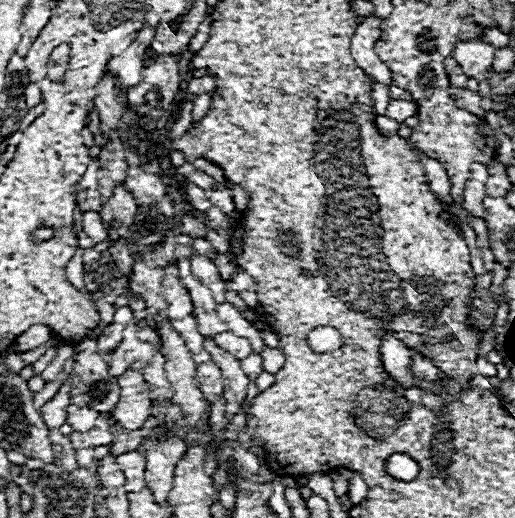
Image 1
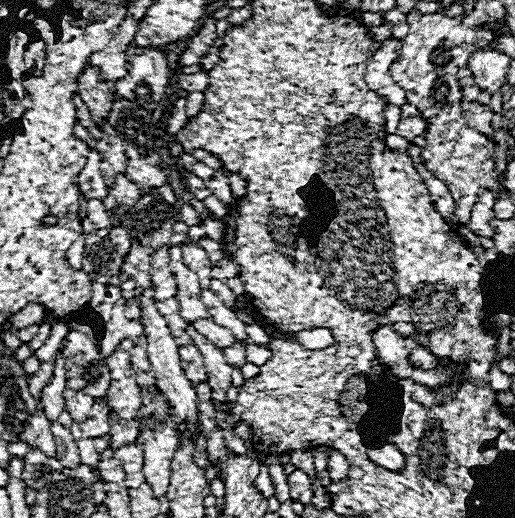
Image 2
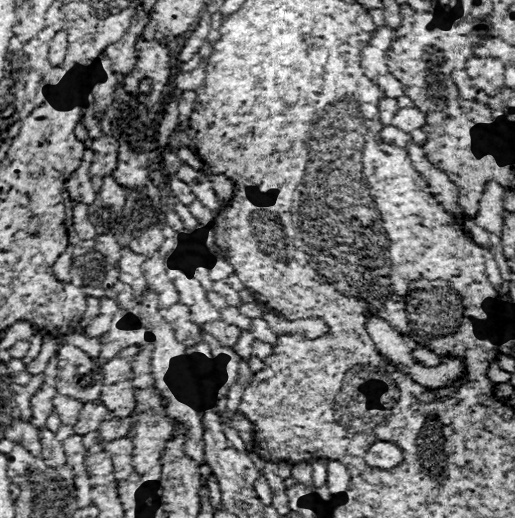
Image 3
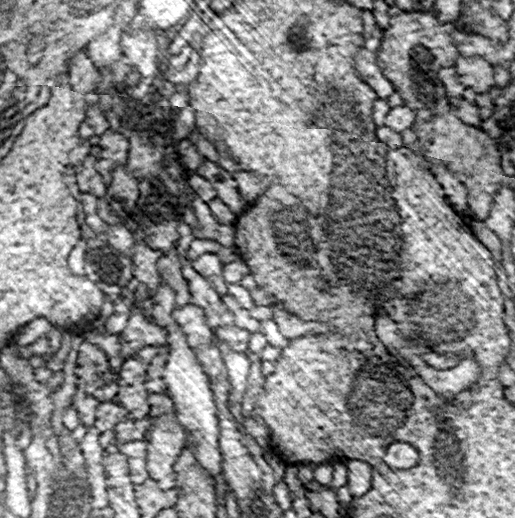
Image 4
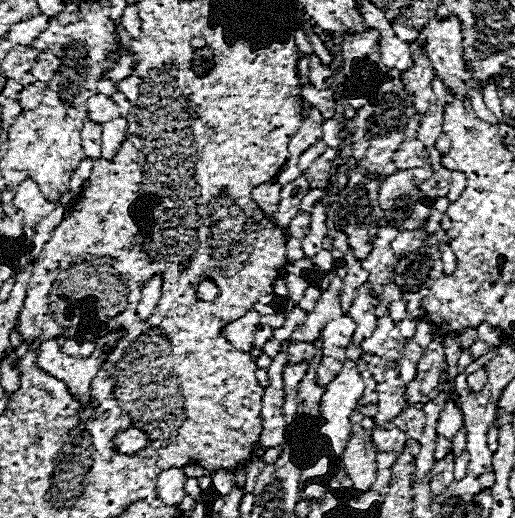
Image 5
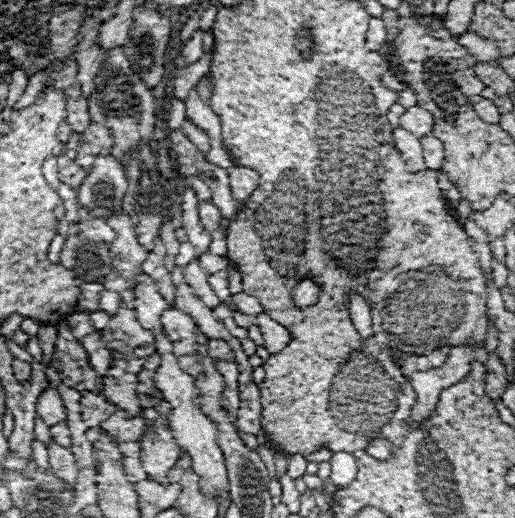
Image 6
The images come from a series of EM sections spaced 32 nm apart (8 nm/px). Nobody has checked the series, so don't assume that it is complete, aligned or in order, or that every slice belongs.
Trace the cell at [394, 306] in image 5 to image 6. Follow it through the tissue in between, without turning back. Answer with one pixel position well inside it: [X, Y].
[111, 300]

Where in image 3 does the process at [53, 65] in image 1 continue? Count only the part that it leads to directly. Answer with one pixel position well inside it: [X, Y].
[59, 47]

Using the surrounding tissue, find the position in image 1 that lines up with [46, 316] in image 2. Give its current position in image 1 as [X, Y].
[52, 338]

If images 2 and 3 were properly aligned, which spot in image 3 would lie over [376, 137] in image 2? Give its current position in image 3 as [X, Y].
[369, 129]

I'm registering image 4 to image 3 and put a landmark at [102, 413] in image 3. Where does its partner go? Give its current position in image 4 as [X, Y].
[118, 414]

